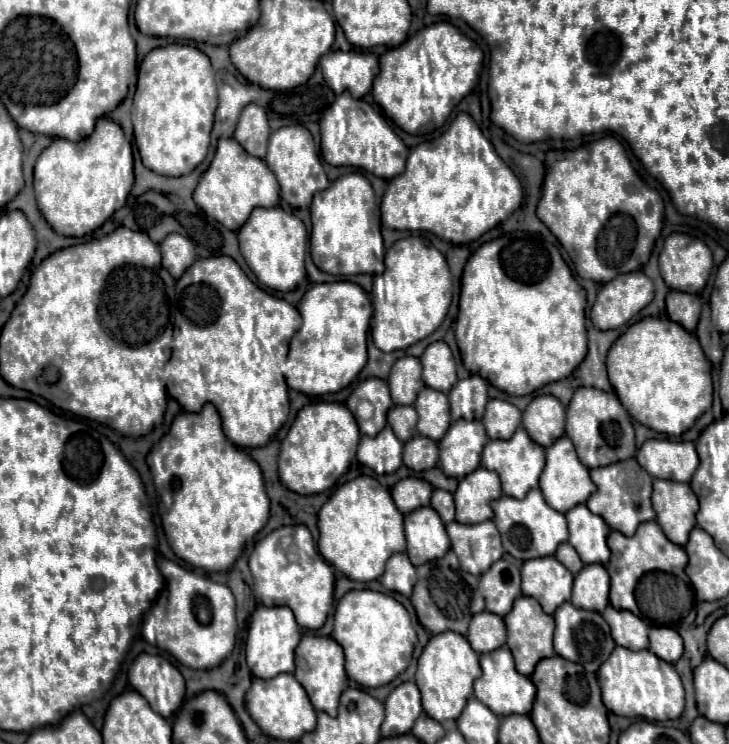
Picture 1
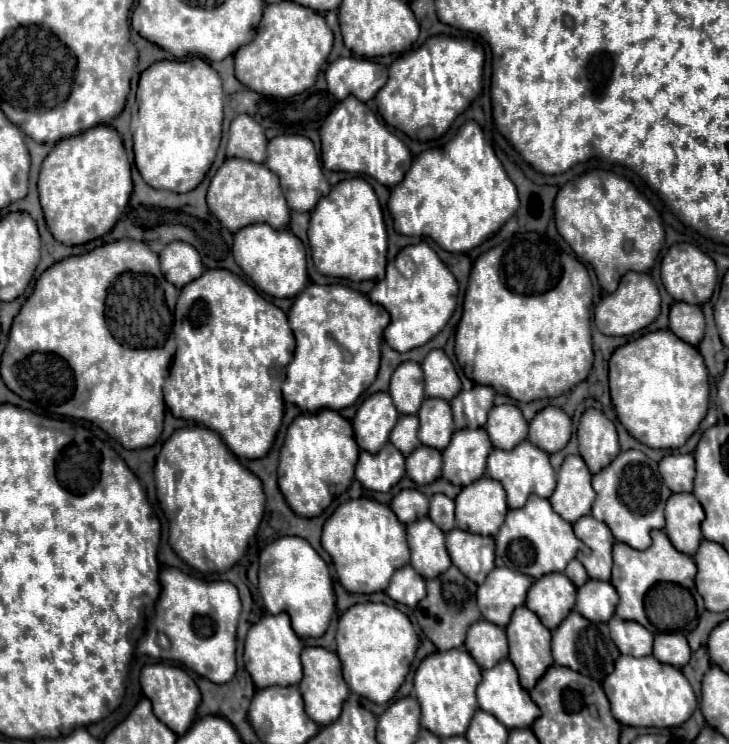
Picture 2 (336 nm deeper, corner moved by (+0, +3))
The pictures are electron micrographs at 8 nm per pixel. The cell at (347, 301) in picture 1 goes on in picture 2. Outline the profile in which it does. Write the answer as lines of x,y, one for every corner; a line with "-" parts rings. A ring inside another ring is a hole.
310,284
296,296
288,322
296,336
296,352
282,384
284,400
306,412
352,406
378,374
382,332
390,322
388,312
350,288

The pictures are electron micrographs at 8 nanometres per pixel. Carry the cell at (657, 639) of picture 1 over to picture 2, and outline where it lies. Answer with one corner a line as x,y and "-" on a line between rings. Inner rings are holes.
680,632
656,634
652,656
664,664
672,664
676,668
682,668
690,660
690,646
688,646
684,634
680,634

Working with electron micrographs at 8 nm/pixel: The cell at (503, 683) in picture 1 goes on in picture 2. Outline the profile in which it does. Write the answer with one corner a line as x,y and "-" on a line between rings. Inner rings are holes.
502,660
494,668
482,670
482,682
476,688
476,696
478,696
478,706
484,712
492,712
492,716
496,716
506,728
530,728
536,716
540,716
540,708
532,704
528,690
520,686
518,672
510,660

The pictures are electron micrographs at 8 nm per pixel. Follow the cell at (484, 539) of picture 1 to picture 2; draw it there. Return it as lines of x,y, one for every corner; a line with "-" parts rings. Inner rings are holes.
454,528
446,534
446,544
452,564
470,580
482,584
494,568
494,538

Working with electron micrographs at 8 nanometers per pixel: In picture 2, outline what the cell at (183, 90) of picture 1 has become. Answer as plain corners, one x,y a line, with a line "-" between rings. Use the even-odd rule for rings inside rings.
192,56
188,60
158,60
140,74
136,90
136,112
132,118
134,134
134,162
146,184
152,188
164,188
170,192
190,192
206,176
220,146
222,132
222,80
218,72
202,58

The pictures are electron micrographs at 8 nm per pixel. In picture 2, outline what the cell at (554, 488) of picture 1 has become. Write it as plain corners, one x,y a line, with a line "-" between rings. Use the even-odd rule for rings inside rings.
570,454
564,458
562,468
558,470
558,484
550,496
550,504
556,514
566,522
574,524
580,516
590,514
596,492
590,484
592,472
584,464
582,456

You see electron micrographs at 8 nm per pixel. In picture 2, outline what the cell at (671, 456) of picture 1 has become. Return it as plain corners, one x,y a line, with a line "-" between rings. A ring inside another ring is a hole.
668,454
660,460
660,474
672,492
692,492
694,480
694,456
692,454

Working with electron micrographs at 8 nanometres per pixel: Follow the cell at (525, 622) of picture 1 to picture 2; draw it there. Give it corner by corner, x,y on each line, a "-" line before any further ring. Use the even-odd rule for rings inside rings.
526,606
516,608
506,626
510,642
510,660
520,674
520,684
532,690
532,684
554,664
550,654
550,630

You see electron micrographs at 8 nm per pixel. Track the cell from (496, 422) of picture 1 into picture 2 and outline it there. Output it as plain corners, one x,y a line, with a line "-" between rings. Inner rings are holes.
514,404
494,406
488,414
486,432
494,444
494,448
512,450
520,440
528,434
528,422
524,420
522,412

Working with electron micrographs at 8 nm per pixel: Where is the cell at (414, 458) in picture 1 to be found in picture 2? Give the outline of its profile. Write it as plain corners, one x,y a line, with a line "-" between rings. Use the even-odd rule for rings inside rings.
418,446
406,456
406,474
416,484
430,484
440,476
440,450

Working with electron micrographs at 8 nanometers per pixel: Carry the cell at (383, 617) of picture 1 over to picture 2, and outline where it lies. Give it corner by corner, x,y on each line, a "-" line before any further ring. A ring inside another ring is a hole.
364,602
354,604
346,612
342,612
336,632
336,644
336,654
342,662
344,680
350,690
376,704
384,704
396,694
406,674
410,672
418,636
408,616
398,608
386,606
382,602

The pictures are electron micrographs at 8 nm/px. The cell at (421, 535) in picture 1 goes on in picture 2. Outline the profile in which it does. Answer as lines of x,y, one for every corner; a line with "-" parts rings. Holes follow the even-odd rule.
416,520
406,526
406,538
412,552
412,568
424,578
440,576
450,568
450,556
444,544
444,532
432,524
432,520

